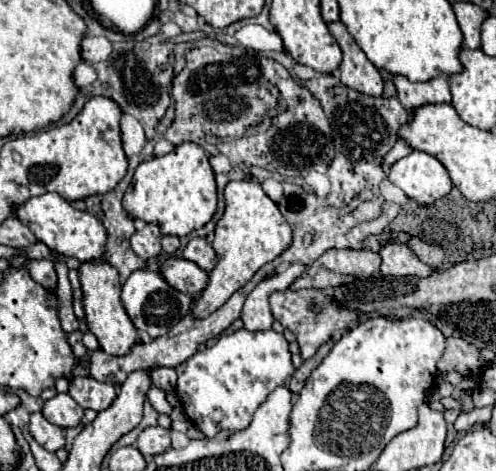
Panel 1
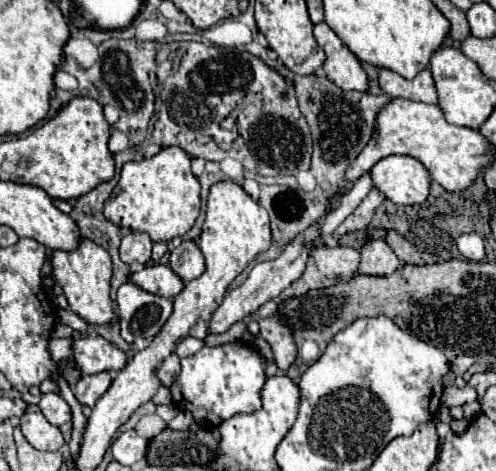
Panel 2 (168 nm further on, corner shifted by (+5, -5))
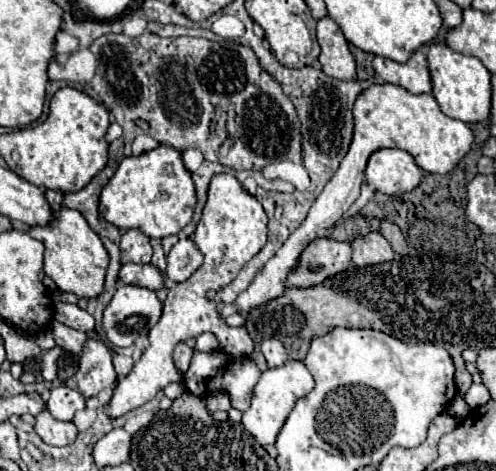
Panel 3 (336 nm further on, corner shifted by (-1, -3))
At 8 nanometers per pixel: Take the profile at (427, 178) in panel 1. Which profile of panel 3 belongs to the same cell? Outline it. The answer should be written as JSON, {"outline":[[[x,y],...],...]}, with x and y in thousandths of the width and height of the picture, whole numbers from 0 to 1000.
{"outline":[[[766,316],[742,338],[738,384],[750,401],[802,418],[835,406],[851,389],[851,359],[835,333],[810,316]]]}

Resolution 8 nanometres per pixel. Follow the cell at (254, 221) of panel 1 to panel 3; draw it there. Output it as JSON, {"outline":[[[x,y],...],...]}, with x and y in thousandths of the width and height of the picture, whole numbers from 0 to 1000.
{"outline":[[[464,367],[431,372],[423,384],[419,427],[415,427],[407,465],[391,495],[391,516],[411,537],[411,558],[379,597],[339,618],[327,673],[298,711],[302,737],[294,737],[282,762],[270,766],[270,779],[262,783],[262,792],[238,805],[234,830],[214,868],[214,877],[226,890],[246,885],[250,877],[298,856],[335,817],[367,809],[367,792],[347,771],[347,737],[363,724],[375,724],[383,715],[399,715],[423,703],[440,715],[444,737],[468,758],[504,754],[516,741],[516,728],[494,694],[456,690],[435,648],[419,631],[419,618],[452,614],[480,584],[480,575],[536,520],[536,503],[540,503],[540,456],[532,452],[528,431],[512,414],[504,414],[496,401],[488,401],[484,384],[472,372]]]}

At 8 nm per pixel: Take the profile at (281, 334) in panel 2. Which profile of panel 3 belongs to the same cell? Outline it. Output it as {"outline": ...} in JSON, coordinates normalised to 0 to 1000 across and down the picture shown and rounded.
{"outline":[[[544,715],[544,720],[532,720],[528,732],[524,732],[536,766],[540,766],[540,779],[565,779],[581,766],[581,745],[573,737],[573,728],[560,720],[560,715]]]}

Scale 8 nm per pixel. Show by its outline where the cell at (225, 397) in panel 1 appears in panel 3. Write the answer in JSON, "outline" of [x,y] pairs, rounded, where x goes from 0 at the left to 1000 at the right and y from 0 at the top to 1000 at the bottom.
{"outline":[[[448,741],[427,745],[427,749],[391,745],[383,783],[371,792],[371,822],[395,843],[415,843],[415,839],[448,830],[448,834],[464,839],[472,868],[496,873],[500,860],[508,856],[508,826],[516,822],[524,792],[528,788],[520,783],[520,775],[504,758],[468,758],[468,754],[452,749]]]}

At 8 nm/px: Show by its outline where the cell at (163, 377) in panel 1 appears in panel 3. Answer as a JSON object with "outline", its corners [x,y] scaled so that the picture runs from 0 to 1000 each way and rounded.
{"outline":[[[359,728],[355,741],[351,741],[351,775],[355,775],[355,783],[363,792],[375,792],[379,788],[383,762],[387,762],[387,741],[375,728]]]}

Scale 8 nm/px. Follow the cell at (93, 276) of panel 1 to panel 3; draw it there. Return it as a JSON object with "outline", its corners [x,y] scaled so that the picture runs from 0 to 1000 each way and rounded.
{"outline":[[[117,444],[109,448],[109,465],[93,482],[56,482],[52,486],[65,503],[89,516],[89,575],[105,597],[117,605],[117,614],[149,622],[165,635],[194,635],[210,618],[210,588],[218,571],[218,533],[210,529],[210,516],[202,503],[181,486],[177,469],[149,448],[149,444]]]}

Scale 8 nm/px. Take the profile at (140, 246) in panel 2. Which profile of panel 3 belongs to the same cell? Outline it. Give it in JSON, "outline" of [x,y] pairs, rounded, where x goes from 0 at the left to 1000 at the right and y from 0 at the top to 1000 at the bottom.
{"outline":[[[262,486],[262,490],[254,490],[246,499],[242,533],[246,533],[246,554],[302,558],[302,550],[306,550],[302,507],[286,490],[278,490],[278,486]]]}

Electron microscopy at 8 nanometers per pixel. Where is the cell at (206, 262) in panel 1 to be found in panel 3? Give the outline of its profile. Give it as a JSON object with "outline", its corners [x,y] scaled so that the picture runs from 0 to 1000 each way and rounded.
{"outline":[[[363,507],[339,537],[339,575],[335,588],[351,601],[375,597],[411,554],[411,541],[399,533],[387,507]]]}

